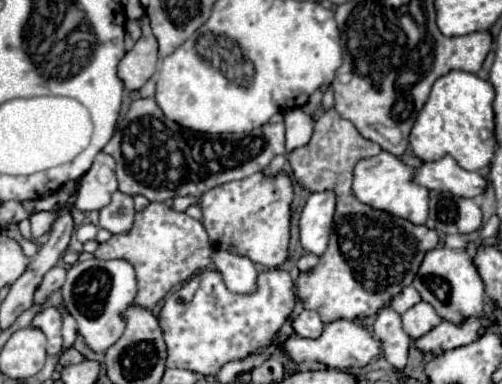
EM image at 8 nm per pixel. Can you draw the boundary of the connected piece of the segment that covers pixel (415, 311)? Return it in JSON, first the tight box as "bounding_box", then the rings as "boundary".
{"bounding_box":[402,302,442,340],"boundary":[[[418,302],[408,312],[402,314],[404,332],[414,340],[428,334],[428,330],[436,328],[440,322],[442,318],[436,314],[436,310],[428,302]]]}

